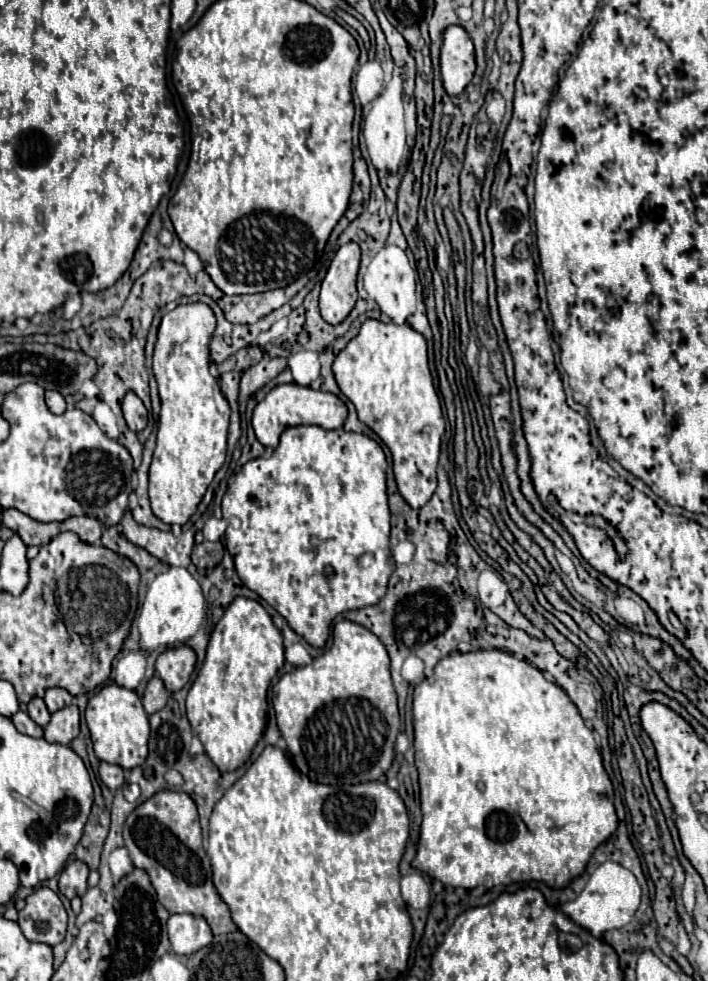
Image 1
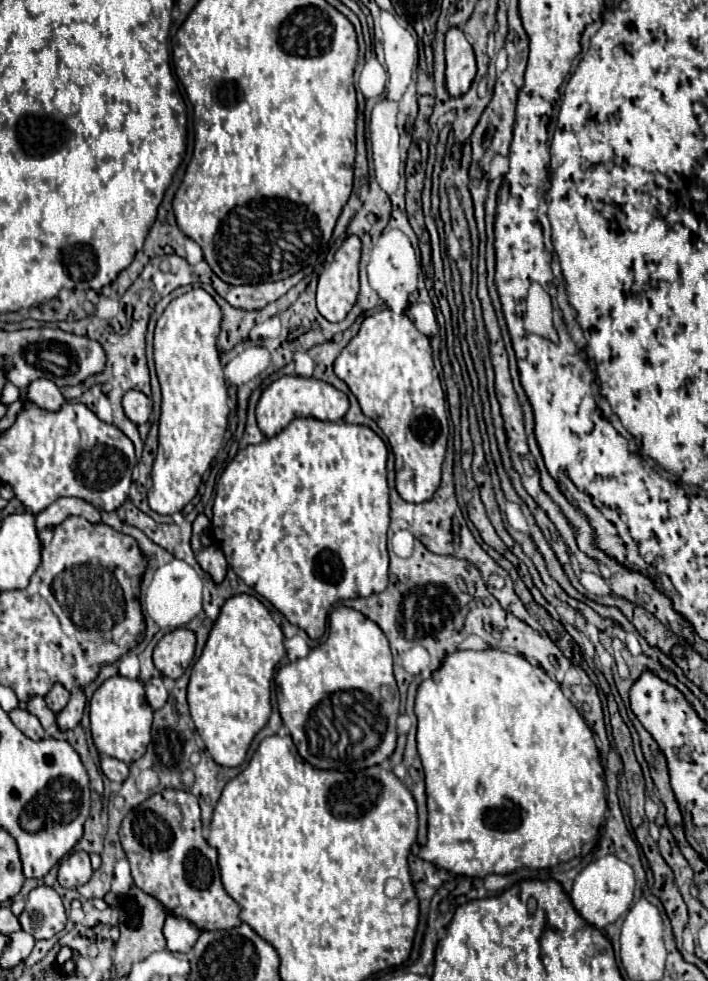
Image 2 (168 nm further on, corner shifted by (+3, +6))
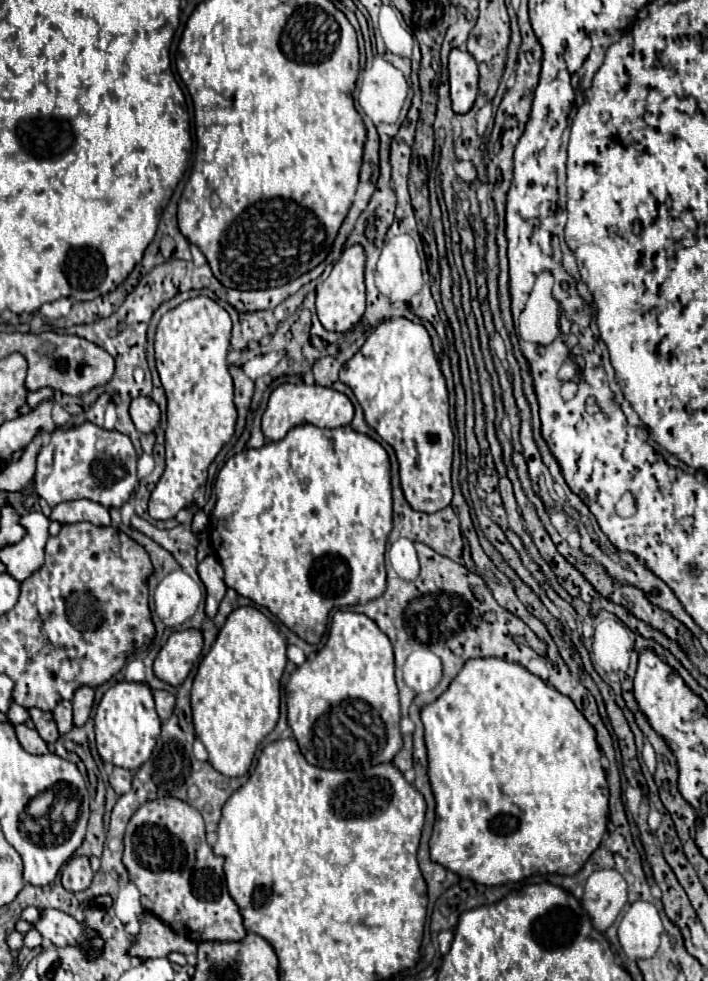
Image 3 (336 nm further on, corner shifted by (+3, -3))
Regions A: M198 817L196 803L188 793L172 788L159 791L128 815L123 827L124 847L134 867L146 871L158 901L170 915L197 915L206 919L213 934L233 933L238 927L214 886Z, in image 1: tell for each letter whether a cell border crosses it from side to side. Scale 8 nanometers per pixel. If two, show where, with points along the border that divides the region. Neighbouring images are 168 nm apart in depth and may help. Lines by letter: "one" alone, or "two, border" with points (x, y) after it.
A: one

